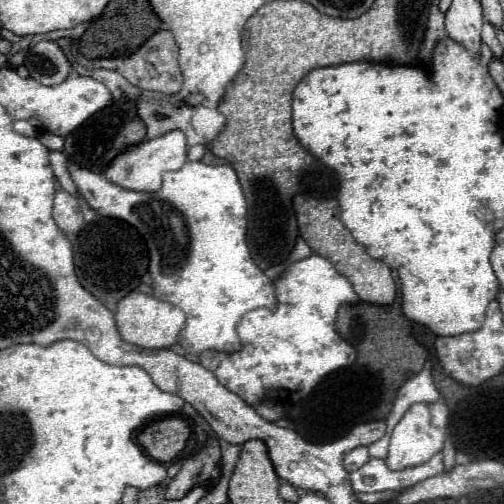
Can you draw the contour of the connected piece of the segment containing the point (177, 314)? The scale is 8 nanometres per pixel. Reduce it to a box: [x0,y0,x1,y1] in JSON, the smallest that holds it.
[115,291,185,349]

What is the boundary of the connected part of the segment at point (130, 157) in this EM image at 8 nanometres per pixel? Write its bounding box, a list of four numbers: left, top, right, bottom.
[105,131,187,191]

